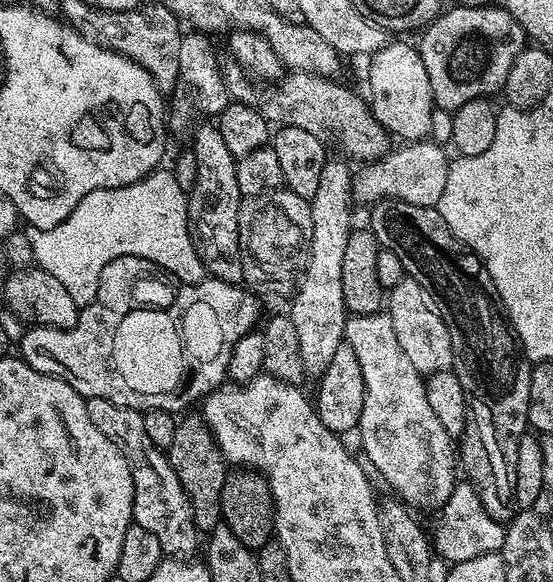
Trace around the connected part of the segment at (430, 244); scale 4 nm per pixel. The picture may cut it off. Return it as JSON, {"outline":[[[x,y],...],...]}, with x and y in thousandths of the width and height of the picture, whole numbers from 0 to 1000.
{"outline":[[[691,344],[669,361],[675,363],[667,368],[665,393],[694,428],[722,440],[722,454],[729,454],[734,473],[754,479],[785,512],[812,558],[814,577],[821,586],[841,586],[846,627],[870,636],[870,643],[884,649],[884,663],[877,662],[877,670],[884,670],[879,698],[888,708],[895,749],[902,749],[902,770],[910,770],[917,797],[922,804],[933,802],[935,778],[957,732],[964,629],[949,613],[942,588],[920,555],[895,481],[888,481],[868,443],[821,405],[816,392],[808,392],[796,359]]]}

